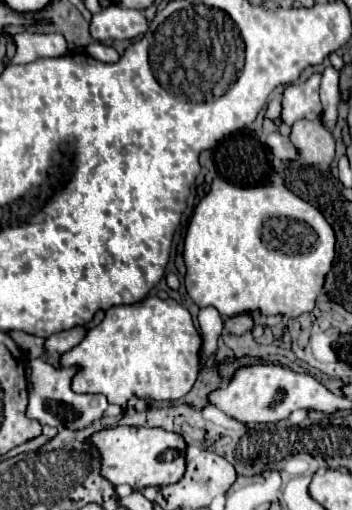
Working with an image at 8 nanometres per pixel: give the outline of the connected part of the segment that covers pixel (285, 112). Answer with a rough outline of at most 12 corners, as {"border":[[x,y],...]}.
{"border":[[320,74],[284,88],[280,118],[320,120]]}

